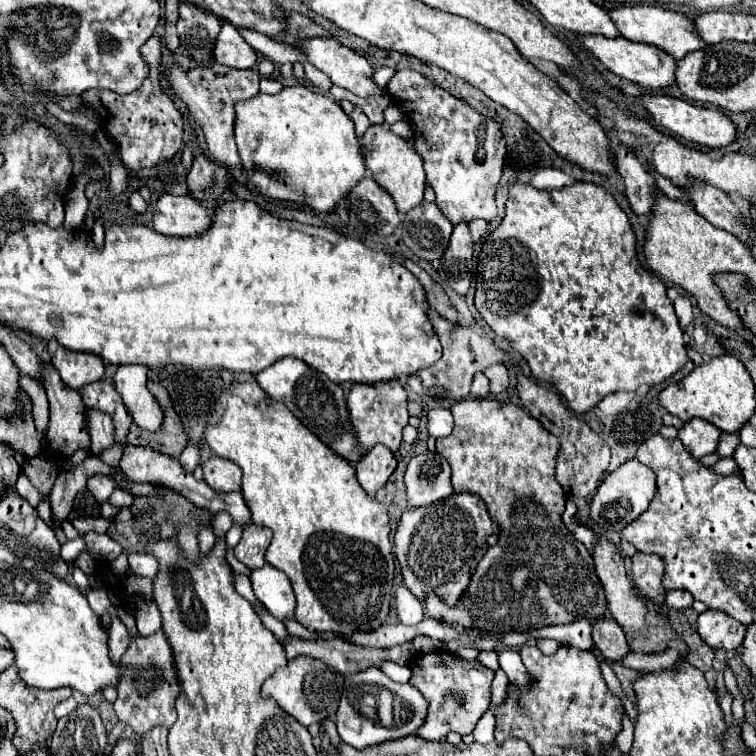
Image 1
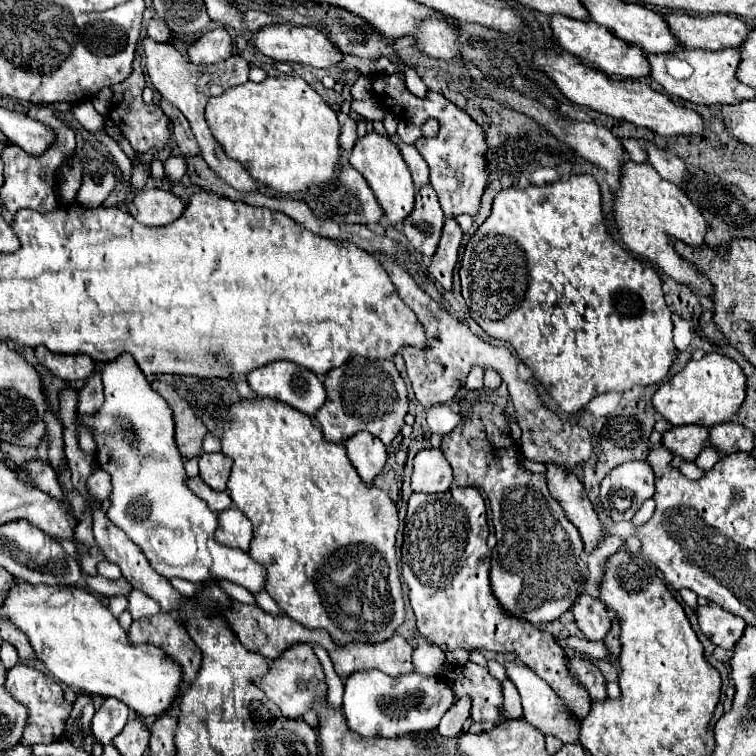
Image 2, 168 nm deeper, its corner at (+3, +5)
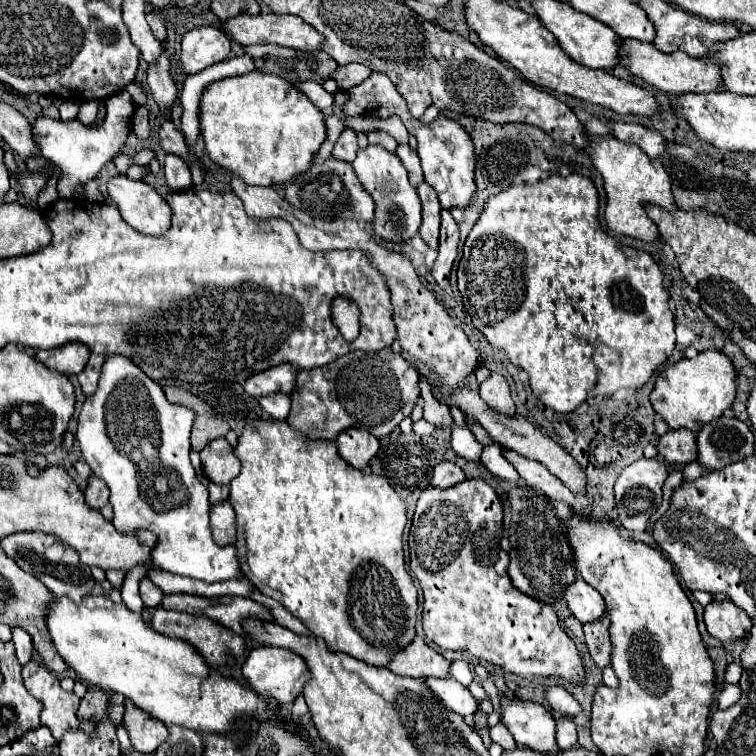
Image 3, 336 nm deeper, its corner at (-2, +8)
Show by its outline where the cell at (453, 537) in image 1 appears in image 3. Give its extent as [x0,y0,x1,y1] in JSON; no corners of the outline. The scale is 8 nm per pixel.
[410,479,586,687]

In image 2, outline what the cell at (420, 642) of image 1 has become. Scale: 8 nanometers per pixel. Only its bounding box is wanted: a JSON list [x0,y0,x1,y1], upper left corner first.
[413,634,451,676]

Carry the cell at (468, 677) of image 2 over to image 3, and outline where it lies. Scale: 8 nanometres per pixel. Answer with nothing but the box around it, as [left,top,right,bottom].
[500,697,560,753]

